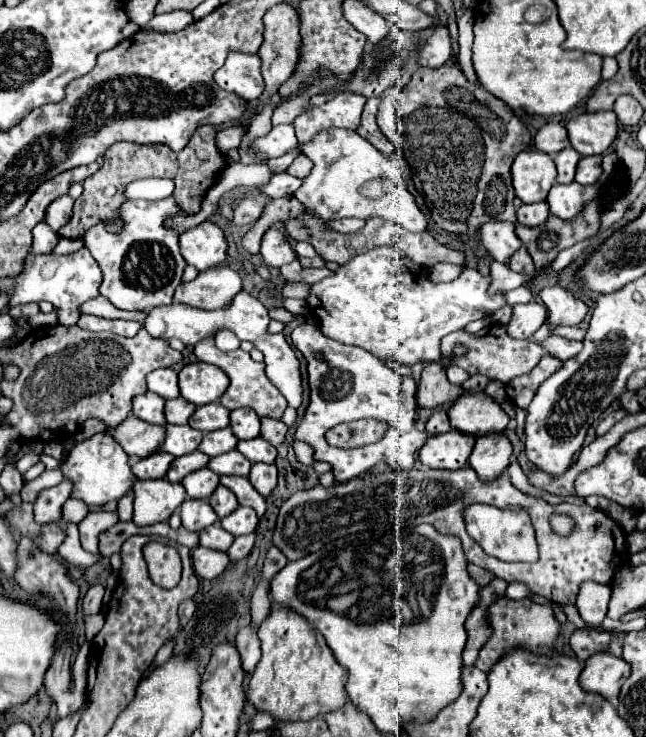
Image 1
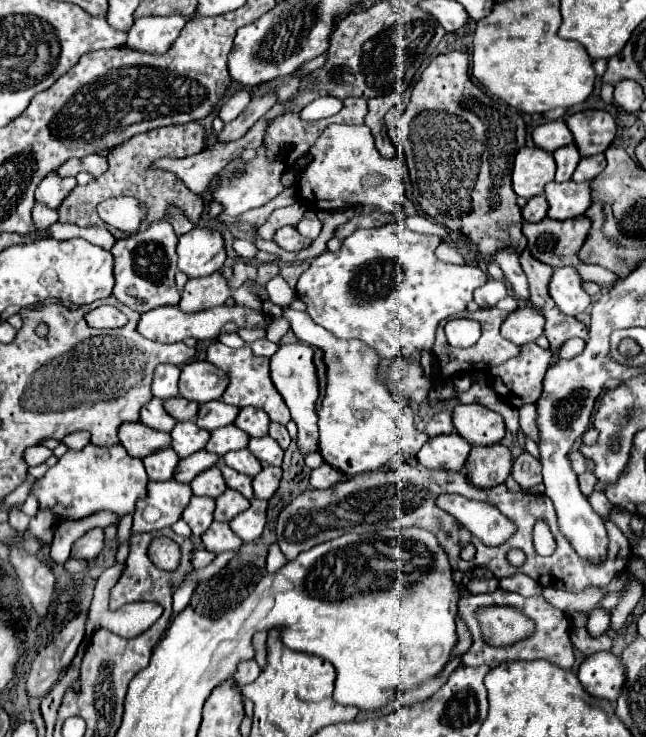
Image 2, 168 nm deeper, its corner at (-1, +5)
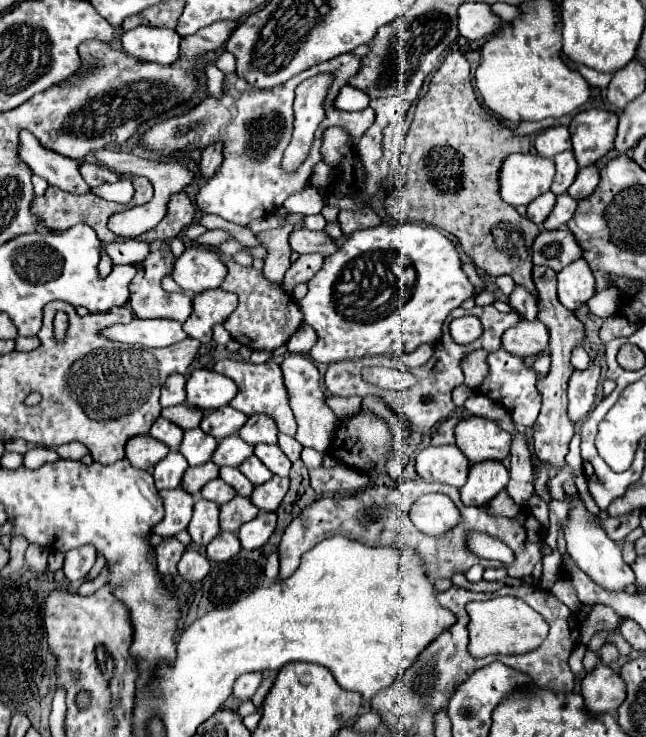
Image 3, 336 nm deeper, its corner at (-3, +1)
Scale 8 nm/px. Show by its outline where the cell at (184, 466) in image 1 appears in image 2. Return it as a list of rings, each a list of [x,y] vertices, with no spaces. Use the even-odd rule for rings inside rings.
[[[198,450],[196,454],[184,458],[178,462],[176,470],[174,470],[174,480],[178,482],[190,482],[196,474],[208,470],[210,466],[214,466],[218,462],[220,456],[216,454],[210,454],[208,450]]]

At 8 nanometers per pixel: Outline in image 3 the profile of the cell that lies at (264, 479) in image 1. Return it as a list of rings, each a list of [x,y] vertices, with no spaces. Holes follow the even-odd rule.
[[[272,476],[266,484],[256,486],[250,500],[264,512],[276,512],[288,490],[288,478]]]

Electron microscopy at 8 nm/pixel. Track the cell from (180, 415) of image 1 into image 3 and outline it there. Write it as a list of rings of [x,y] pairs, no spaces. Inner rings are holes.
[[[178,404],[178,406],[172,406],[172,408],[164,408],[162,418],[174,422],[176,426],[180,426],[184,430],[192,430],[192,428],[196,428],[200,424],[202,410],[192,408],[188,404]]]

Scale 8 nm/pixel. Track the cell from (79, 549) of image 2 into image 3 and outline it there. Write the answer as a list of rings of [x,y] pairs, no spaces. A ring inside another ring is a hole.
[[[82,546],[82,548],[76,548],[76,550],[70,550],[66,552],[66,558],[64,558],[64,574],[70,582],[74,580],[84,580],[90,572],[90,568],[94,566],[94,560],[96,560],[96,550],[94,546]]]

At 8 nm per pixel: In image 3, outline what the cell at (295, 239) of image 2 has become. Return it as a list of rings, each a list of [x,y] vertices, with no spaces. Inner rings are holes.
[[[300,228],[294,230],[290,234],[290,246],[292,250],[296,250],[298,254],[306,254],[306,252],[320,252],[322,256],[330,256],[338,250],[336,240],[332,240],[324,230],[308,230],[308,228]]]

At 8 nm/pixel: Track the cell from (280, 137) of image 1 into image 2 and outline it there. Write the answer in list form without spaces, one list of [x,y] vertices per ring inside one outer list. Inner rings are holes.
[[[328,96],[328,98],[316,98],[306,108],[302,108],[300,118],[304,122],[316,122],[320,118],[334,116],[336,112],[340,112],[340,108],[342,108],[342,100],[340,98],[332,98],[332,96]]]

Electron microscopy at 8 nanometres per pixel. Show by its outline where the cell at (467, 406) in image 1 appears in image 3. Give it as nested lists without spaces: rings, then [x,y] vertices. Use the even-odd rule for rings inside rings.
[[[478,416],[460,420],[456,426],[456,446],[464,452],[470,464],[484,460],[504,460],[510,454],[512,436],[492,420]]]

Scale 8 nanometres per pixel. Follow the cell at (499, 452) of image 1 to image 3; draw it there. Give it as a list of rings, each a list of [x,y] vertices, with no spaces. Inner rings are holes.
[[[478,462],[470,468],[468,482],[460,488],[462,502],[466,506],[484,506],[488,504],[504,486],[508,484],[508,470],[502,462]]]

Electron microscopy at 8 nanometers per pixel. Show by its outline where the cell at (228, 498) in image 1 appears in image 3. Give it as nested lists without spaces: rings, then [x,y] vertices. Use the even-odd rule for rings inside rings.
[[[234,496],[230,502],[220,506],[220,526],[228,532],[238,532],[238,528],[250,520],[254,520],[258,508],[250,502],[250,498]]]

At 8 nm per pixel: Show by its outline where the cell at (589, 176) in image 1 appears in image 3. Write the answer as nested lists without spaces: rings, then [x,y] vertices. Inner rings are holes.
[[[596,166],[580,168],[574,184],[568,188],[568,194],[574,200],[584,200],[584,198],[588,198],[588,194],[594,192],[594,188],[598,186],[598,182],[600,182],[600,172],[598,172]]]

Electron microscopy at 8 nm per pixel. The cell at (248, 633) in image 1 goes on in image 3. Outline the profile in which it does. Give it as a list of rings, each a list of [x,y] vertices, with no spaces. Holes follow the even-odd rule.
[[[250,672],[250,674],[242,674],[238,680],[236,680],[236,686],[232,690],[232,696],[240,698],[240,700],[248,700],[252,698],[252,694],[258,690],[258,686],[262,684],[262,674],[256,674],[256,672]]]

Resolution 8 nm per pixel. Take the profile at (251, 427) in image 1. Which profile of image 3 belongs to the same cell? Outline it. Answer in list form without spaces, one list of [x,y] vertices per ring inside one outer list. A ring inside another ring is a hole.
[[[254,414],[240,430],[240,438],[252,446],[256,444],[276,444],[278,428],[276,422],[266,414]]]

